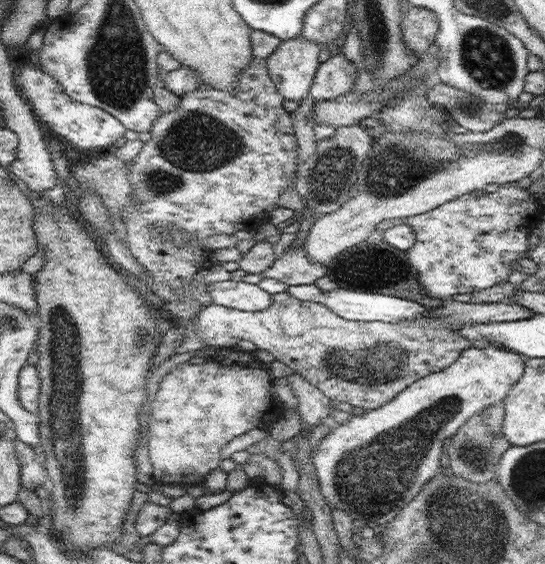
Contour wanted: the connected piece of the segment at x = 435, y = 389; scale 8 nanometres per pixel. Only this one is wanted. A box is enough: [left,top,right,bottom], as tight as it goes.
[312,344,525,524]

